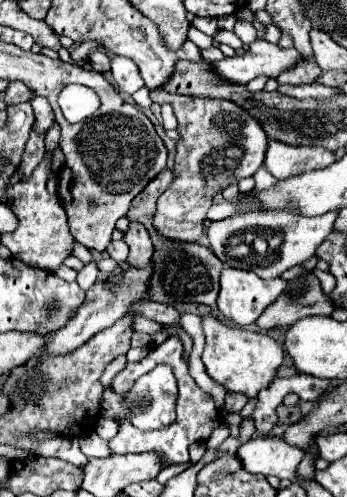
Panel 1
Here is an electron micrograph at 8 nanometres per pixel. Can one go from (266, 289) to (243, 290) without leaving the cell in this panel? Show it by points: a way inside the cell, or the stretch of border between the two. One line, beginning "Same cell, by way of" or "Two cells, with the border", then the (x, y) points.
Same cell, by way of (255, 291)

